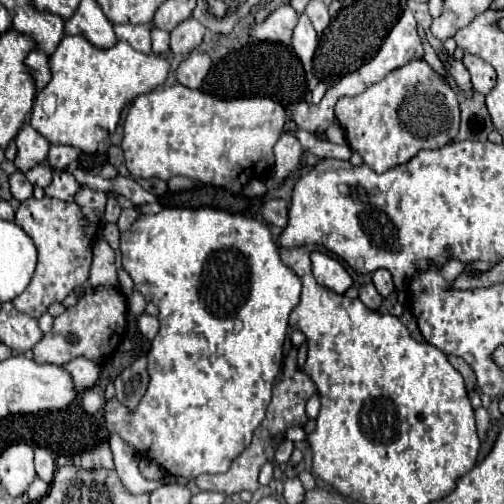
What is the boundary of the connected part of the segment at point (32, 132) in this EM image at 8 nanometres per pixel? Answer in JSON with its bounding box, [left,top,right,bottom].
[15,120,49,172]

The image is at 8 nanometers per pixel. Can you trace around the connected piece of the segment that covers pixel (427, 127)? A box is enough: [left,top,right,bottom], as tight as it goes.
[335,58,459,172]

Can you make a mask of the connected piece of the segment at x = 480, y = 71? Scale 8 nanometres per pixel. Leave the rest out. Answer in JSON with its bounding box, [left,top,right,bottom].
[463,54,495,94]

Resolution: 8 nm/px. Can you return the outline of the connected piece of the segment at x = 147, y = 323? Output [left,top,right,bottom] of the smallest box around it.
[137,314,159,338]

